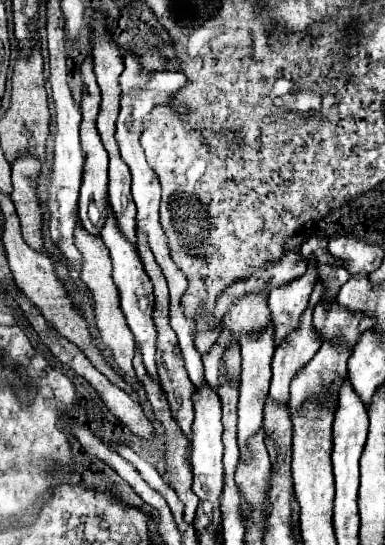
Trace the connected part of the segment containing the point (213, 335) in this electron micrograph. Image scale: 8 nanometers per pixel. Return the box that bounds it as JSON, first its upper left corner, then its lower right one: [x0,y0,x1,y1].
[194,321,220,355]

